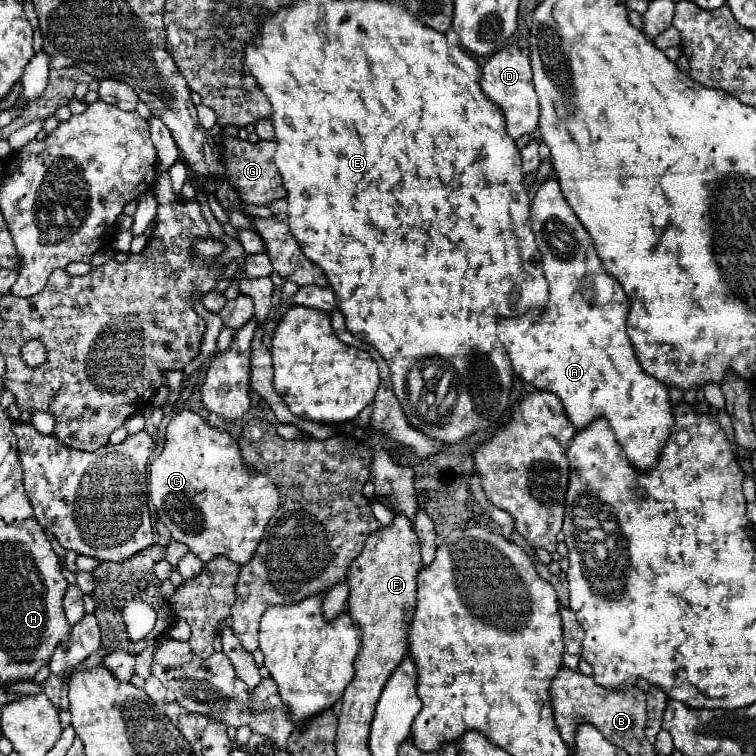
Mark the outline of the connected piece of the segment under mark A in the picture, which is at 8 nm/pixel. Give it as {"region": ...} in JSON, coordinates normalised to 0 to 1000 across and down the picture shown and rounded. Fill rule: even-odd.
{"region":[[[724,237],[708,255],[702,266],[705,279],[705,308],[710,313],[713,332],[718,335],[718,351],[721,351],[721,366],[726,372],[726,401],[716,417],[716,425],[705,425],[705,411],[681,419],[681,422],[660,422],[660,448],[671,462],[671,470],[679,480],[681,493],[700,509],[705,509],[713,517],[726,517],[739,522],[750,552],[761,562],[761,567],[774,567],[782,557],[800,552],[813,573],[813,581],[824,591],[827,602],[832,604],[835,615],[843,618],[843,623],[861,623],[864,615],[869,615],[872,599],[885,581],[893,557],[890,557],[890,538],[885,530],[882,512],[856,496],[848,488],[848,480],[837,464],[837,454],[829,446],[827,425],[832,411],[832,396],[821,377],[811,369],[811,390],[800,401],[790,401],[787,390],[787,374],[782,374],[790,364],[800,361],[795,353],[795,345],[790,340],[779,340],[776,335],[787,335],[784,316],[779,313],[776,303],[769,298],[763,284],[755,279],[753,269],[747,266],[737,237]],[[755,340],[769,340],[763,345],[755,345]]]}

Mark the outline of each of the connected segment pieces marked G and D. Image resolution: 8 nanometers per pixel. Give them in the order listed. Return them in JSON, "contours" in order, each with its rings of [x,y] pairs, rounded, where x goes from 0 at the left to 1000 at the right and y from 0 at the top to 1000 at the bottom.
{"contours":[[[[298,181],[295,205],[298,205],[300,234],[313,247],[313,255],[324,269],[358,271],[361,266],[374,263],[380,258],[380,253],[374,250],[374,242],[372,242],[372,231],[361,213],[364,197],[366,197],[364,187],[329,189],[329,187],[319,187],[316,181]]],[[[684,60],[665,62],[655,73],[649,73],[647,81],[639,86],[639,99],[634,107],[636,120],[642,123],[642,128],[649,136],[663,142],[663,147],[668,152],[668,163],[671,163],[671,176],[679,184],[708,176],[708,171],[713,165],[713,134],[710,134],[710,123],[702,110],[702,99],[705,99],[705,94],[700,86],[700,75],[692,73]]]]}

